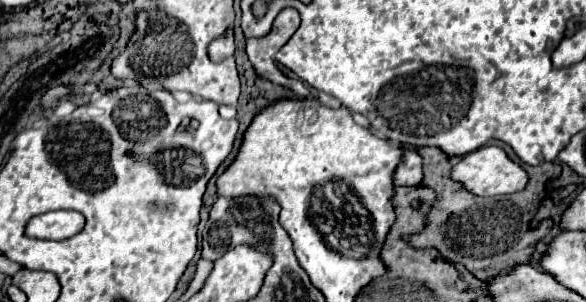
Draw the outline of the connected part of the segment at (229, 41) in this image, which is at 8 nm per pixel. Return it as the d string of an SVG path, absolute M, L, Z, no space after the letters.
M227 30L225 36L219 36L211 46L209 46L209 56L215 60L223 60L225 56L233 56L235 44L233 44L233 30Z

